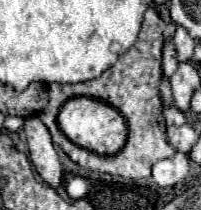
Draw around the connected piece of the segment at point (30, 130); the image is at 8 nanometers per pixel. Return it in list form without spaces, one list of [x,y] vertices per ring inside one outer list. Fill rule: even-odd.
[[[33,115],[33,117],[25,119],[23,131],[25,131],[27,143],[29,143],[29,159],[35,165],[37,173],[51,187],[57,187],[63,179],[63,169],[61,169],[55,145],[51,141],[49,129],[41,123],[41,119],[37,115]]]

